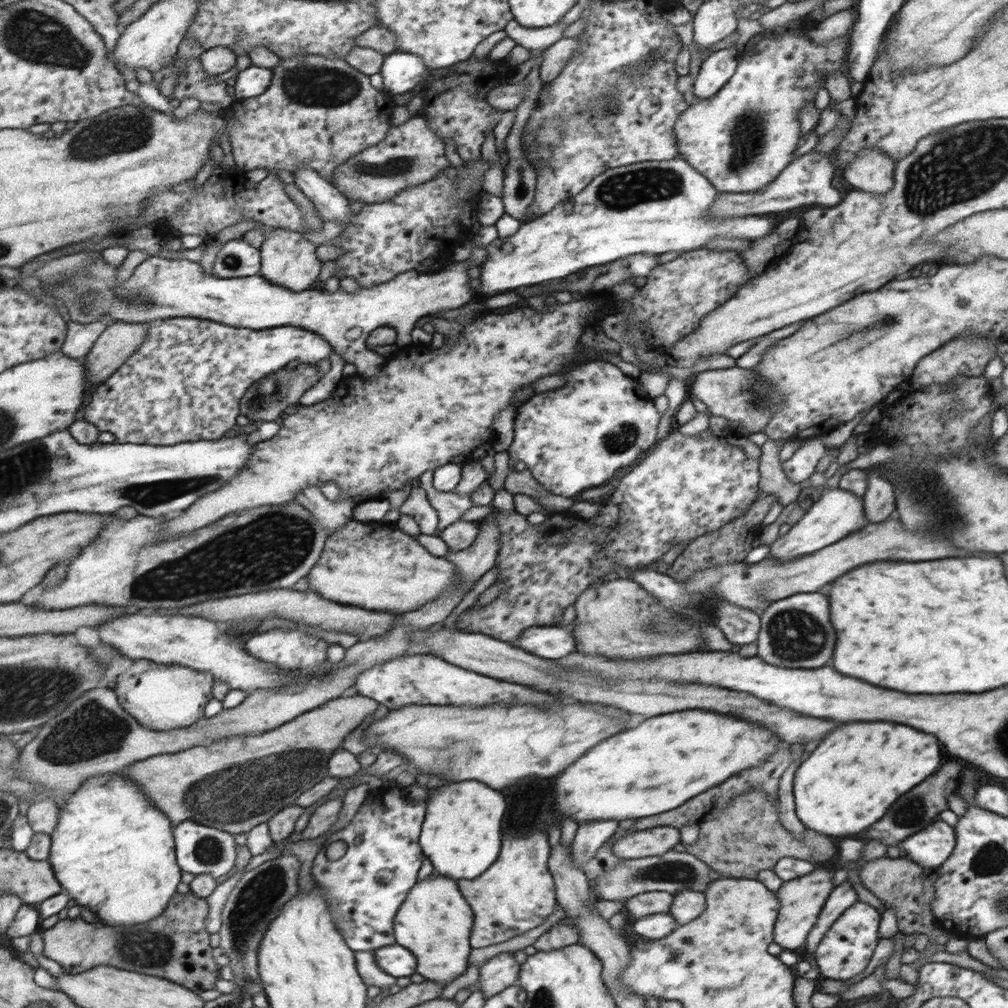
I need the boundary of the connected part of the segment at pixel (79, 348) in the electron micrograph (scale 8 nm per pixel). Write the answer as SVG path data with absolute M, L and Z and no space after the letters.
M104 318L104 320L92 324L71 320L69 322L69 336L62 350L68 356L83 360L91 353L91 350L111 325L112 320L110 318Z

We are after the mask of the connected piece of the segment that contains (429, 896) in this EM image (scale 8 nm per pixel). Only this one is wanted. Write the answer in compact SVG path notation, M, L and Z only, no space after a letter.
M428 875L418 883L418 888L410 892L410 900L405 900L402 912L398 912L398 944L410 948L418 956L418 974L434 982L452 982L458 978L470 956L470 932L474 924L474 914L468 902L462 898L454 880L444 876Z

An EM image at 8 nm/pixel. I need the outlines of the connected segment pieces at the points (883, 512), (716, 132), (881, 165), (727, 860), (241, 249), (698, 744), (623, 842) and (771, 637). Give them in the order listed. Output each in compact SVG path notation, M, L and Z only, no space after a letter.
M868 470L867 489L863 494L865 516L870 522L882 522L896 510L894 487L878 472Z
M796 19L764 31L762 38L752 46L751 49L746 49L743 53L739 54L735 73L719 92L714 96L710 96L708 99L694 99L689 108L687 108L682 116L678 118L676 122L676 135L678 147L680 147L679 158L689 161L689 163L693 165L698 172L707 177L720 192L756 192L772 183L773 180L788 167L790 160L792 160L794 150L798 148L798 140L800 140L801 110L816 98L816 92L820 90L820 84L824 82L822 70L824 70L824 76L828 77L833 72L846 68L846 63L848 62L848 48L850 45L848 40L850 36L847 37L846 35L842 35L841 37L816 44L814 41L811 41L807 35L807 31L810 28L811 26L809 24Z
M866 148L846 165L843 175L854 188L881 195L894 186L895 166L883 151Z
M754 787L750 792L736 796L717 819L711 816L699 823L699 831L700 840L686 846L687 853L708 862L710 868L720 871L722 876L735 879L756 879L762 871L776 868L778 861L786 857L821 865L837 854L834 838L826 838L824 834L806 826L804 839L798 840L798 836L781 823L778 800L770 799L762 788Z
M232 239L222 246L217 255L213 273L218 277L240 279L261 274L263 254L244 239Z
M686 710L674 712L666 716L656 716L644 720L640 726L620 732L616 736L606 738L602 744L596 744L578 764L572 764L562 772L556 780L555 810L564 816L568 814L576 823L586 823L582 820L630 820L630 818L644 818L660 812L674 811L682 806L686 800L726 782L730 776L760 766L781 745L786 742L781 737L772 734L770 730L762 728L760 724L740 720L738 716L706 712L706 710Z
M668 825L630 832L611 844L612 854L620 859L640 859L663 856L680 842L678 828Z
M820 592L793 594L765 605L757 638L757 656L768 664L784 668L820 668L832 660L836 630L830 622L828 598Z

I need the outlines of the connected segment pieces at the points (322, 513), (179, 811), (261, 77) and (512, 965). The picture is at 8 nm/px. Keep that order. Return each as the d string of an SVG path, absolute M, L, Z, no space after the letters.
M317 484L302 491L296 501L317 517L319 522L327 528L330 536L351 523L354 518L354 507L357 503L352 499L344 499L335 503L326 496L323 487Z
M347 694L303 713L296 720L276 730L256 735L238 735L227 740L202 744L186 752L142 760L130 768L128 776L134 778L132 781L136 781L146 792L146 796L153 800L154 805L164 808L175 826L193 817L200 824L210 825L212 828L234 834L249 833L256 826L270 822L286 808L297 805L297 800L306 792L331 777L330 761L333 754L341 748L354 729L362 724L364 718L374 714L378 704L377 700L362 695Z
M252 64L238 74L236 96L242 100L265 95L266 91L273 86L274 77L274 69L262 68Z
M500 953L493 956L479 970L481 992L485 998L493 997L512 986L518 980L518 966L511 953Z

